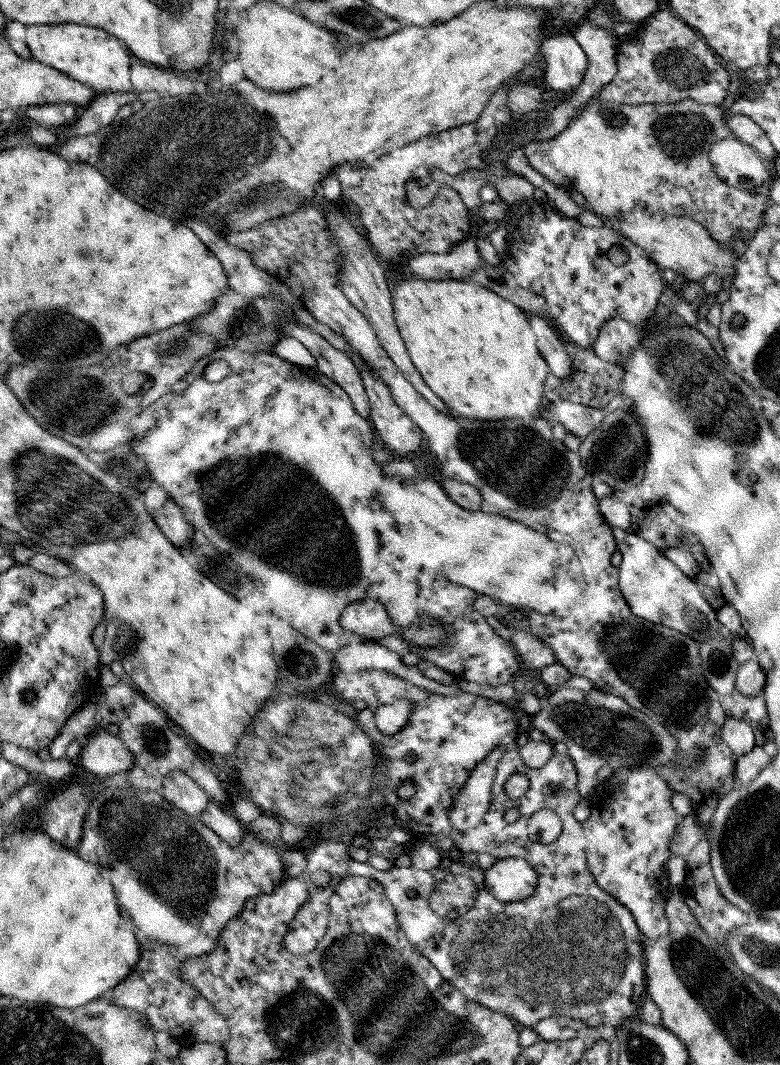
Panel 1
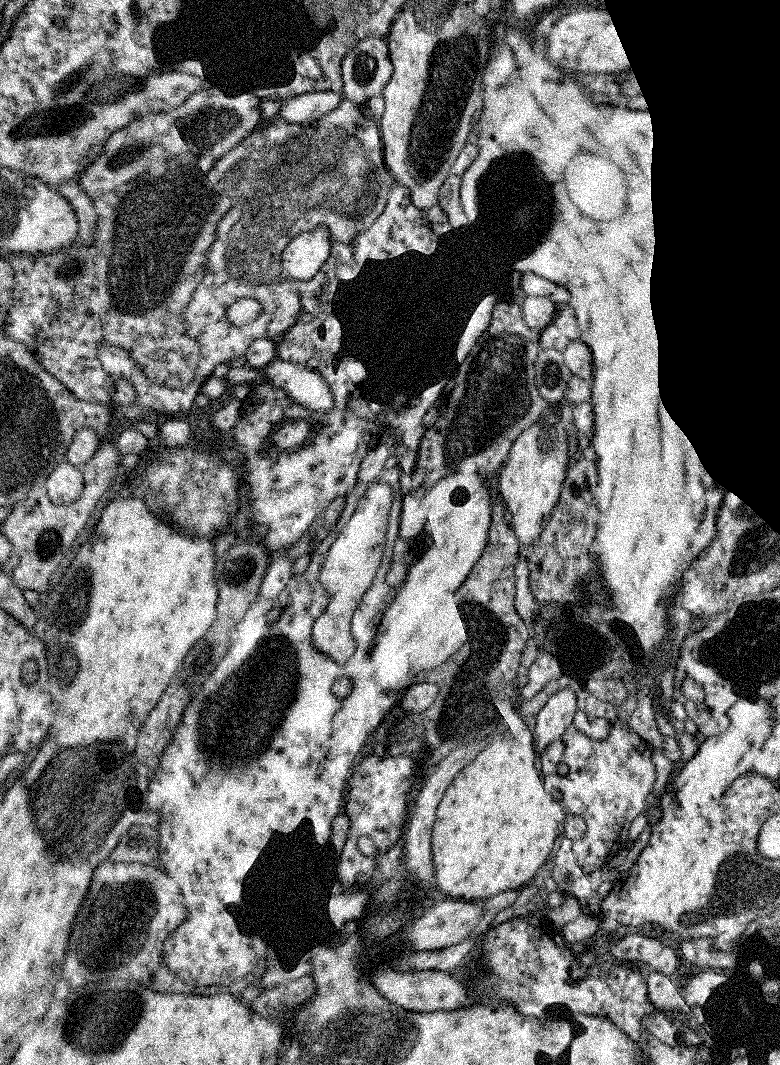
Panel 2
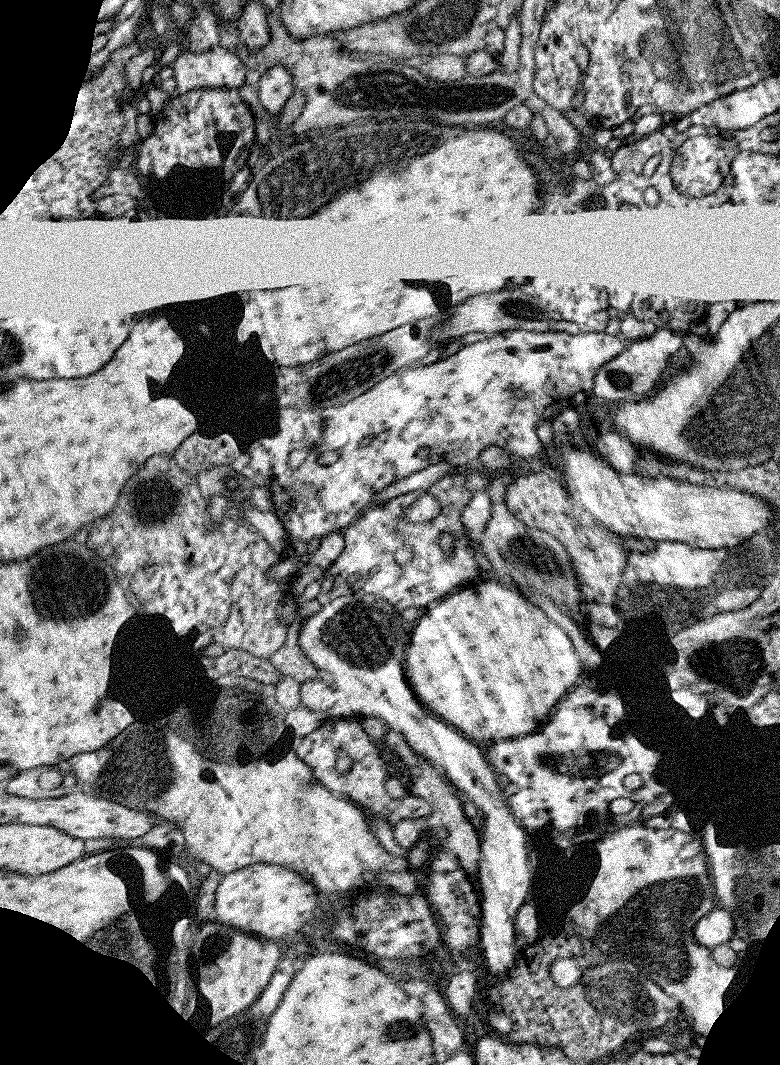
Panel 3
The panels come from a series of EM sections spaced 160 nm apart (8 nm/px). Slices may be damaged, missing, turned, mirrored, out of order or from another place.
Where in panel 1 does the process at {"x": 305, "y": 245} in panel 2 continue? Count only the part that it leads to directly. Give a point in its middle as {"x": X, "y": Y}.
{"x": 510, "y": 879}

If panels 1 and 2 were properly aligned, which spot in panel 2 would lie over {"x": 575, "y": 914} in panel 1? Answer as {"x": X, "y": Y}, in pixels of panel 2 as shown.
{"x": 343, "y": 215}

